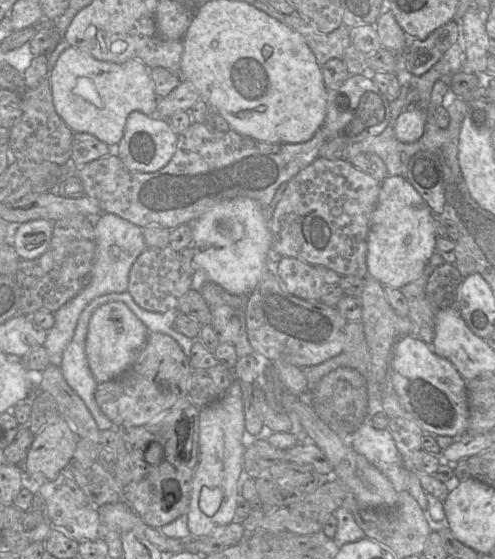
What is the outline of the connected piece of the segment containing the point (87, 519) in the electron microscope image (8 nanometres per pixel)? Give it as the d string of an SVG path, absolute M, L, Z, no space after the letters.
M62 472L55 480L37 487L37 492L45 501L48 518L53 528L78 543L103 539L100 538L101 521L98 506L87 498L67 472Z

